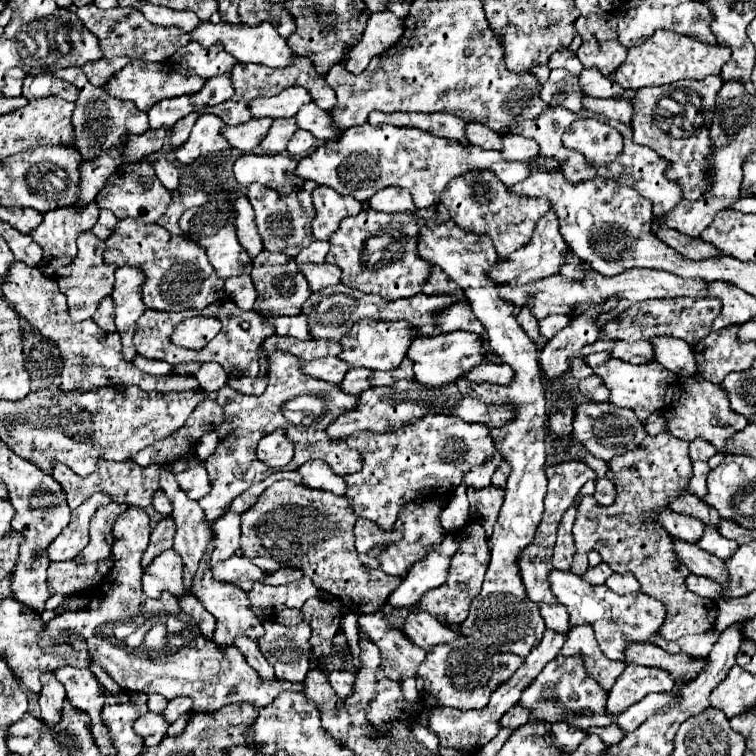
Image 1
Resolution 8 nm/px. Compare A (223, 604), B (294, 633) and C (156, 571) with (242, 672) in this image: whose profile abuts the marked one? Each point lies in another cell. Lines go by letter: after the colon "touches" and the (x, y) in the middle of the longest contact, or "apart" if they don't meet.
A: touches (221, 646)
B: touches (288, 680)
C: touches (153, 597)

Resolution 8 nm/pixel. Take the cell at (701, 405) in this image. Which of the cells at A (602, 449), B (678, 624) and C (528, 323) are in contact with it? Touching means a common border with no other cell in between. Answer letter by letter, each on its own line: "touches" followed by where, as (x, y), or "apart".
A: apart
B: touches (676, 437)
C: apart

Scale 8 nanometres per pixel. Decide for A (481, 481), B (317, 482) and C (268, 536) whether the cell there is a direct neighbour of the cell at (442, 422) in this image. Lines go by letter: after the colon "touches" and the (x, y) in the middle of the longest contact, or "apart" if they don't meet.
A: touches (478, 465)
B: touches (345, 484)
C: touches (350, 506)

